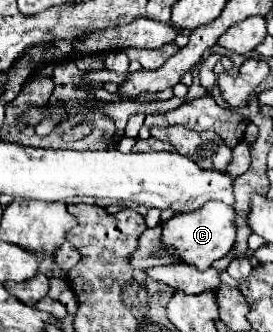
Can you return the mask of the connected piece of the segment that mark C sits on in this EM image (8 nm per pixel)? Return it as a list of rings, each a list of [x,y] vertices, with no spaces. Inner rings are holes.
[[[209,200],[197,210],[175,214],[171,220],[163,222],[163,244],[169,254],[181,256],[185,264],[193,264],[199,270],[207,270],[215,260],[231,252],[237,234],[235,218],[237,218],[235,206],[229,206],[221,200]]]

